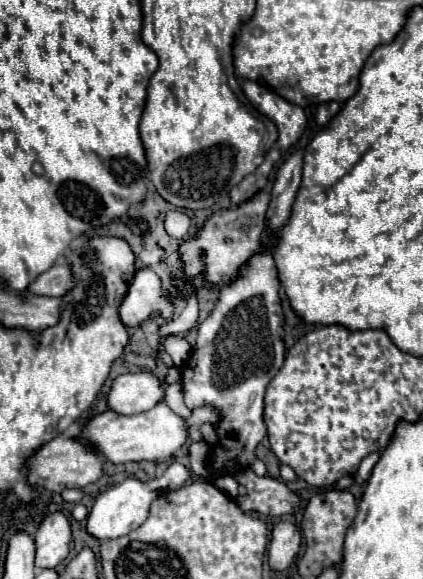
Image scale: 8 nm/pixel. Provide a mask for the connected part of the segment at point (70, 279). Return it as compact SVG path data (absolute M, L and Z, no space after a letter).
M54 264L50 270L40 274L28 288L30 294L38 296L64 296L74 288L74 274L64 264Z

